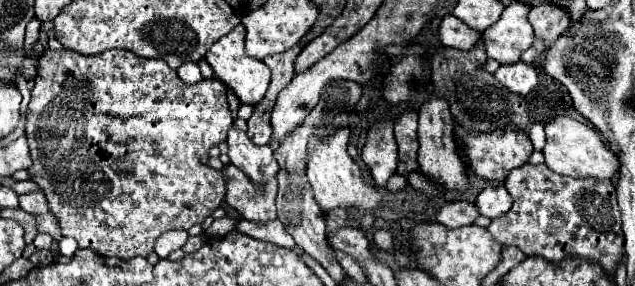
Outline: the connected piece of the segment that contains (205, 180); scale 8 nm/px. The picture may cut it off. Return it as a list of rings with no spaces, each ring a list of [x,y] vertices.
[[[45,50],[43,58],[39,58],[39,78],[35,80],[35,86],[31,90],[31,102],[29,102],[27,126],[25,126],[25,134],[31,148],[31,158],[33,158],[29,174],[43,188],[47,202],[51,206],[51,212],[59,220],[61,234],[75,238],[79,248],[91,248],[103,256],[115,256],[119,260],[147,256],[153,252],[153,244],[159,234],[167,230],[179,230],[179,228],[189,230],[193,224],[203,224],[203,220],[211,216],[223,204],[223,198],[227,192],[225,190],[227,178],[221,170],[213,170],[205,166],[201,158],[209,154],[213,146],[219,146],[221,142],[227,140],[227,130],[231,130],[231,126],[233,126],[233,114],[227,104],[227,86],[217,78],[185,84],[177,76],[177,72],[167,66],[167,62],[147,60],[127,50],[107,50],[99,56],[83,56],[75,50],[59,50],[59,52]]]

